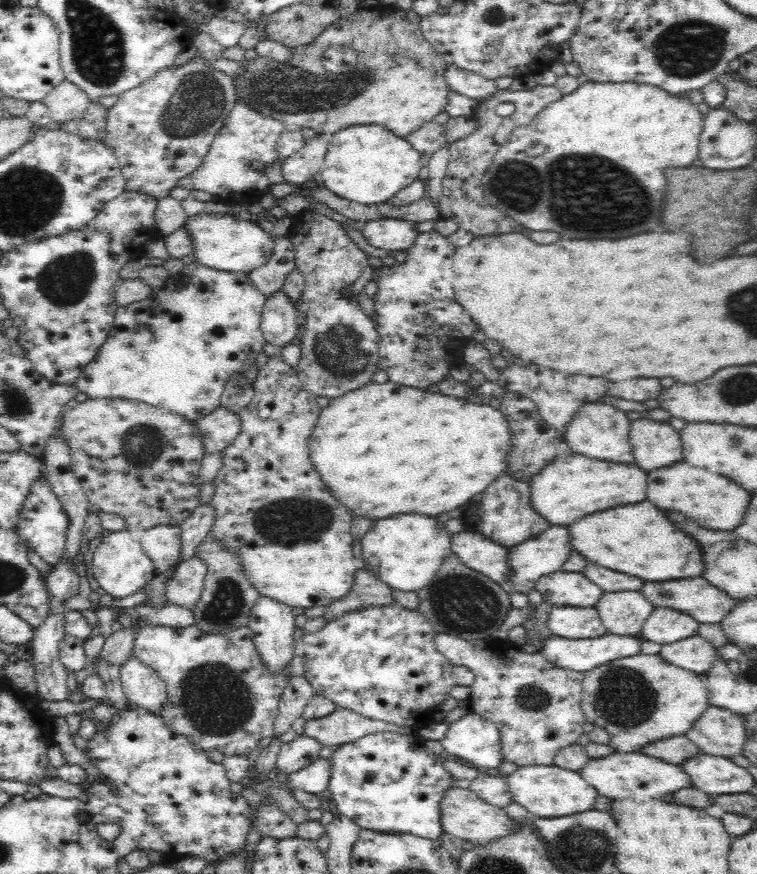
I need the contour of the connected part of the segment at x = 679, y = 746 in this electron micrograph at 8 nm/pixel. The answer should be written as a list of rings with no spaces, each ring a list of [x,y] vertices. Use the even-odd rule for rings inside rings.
[[[682,734],[646,742],[644,746],[640,746],[636,751],[638,754],[644,754],[649,758],[664,761],[671,765],[682,764],[682,762],[693,758],[700,752],[698,746]]]

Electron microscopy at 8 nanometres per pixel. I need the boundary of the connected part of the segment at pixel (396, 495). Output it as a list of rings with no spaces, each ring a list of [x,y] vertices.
[[[390,381],[383,384],[372,382],[356,390],[346,392],[338,398],[330,399],[328,405],[320,410],[318,420],[314,422],[314,428],[310,430],[310,436],[308,436],[306,456],[310,459],[314,471],[318,473],[327,490],[332,492],[332,496],[338,498],[352,512],[352,516],[364,516],[364,518],[376,518],[376,520],[388,518],[388,516],[394,516],[394,514],[438,516],[442,512],[448,512],[448,510],[462,506],[474,494],[483,492],[490,483],[499,478],[499,475],[506,468],[506,454],[508,454],[506,444],[510,444],[510,431],[508,431],[508,421],[501,412],[494,410],[492,406],[484,406],[484,404],[480,406],[480,404],[472,404],[472,402],[466,402],[466,400],[456,400],[456,398],[450,398],[450,396],[424,392],[424,390],[402,386]]]

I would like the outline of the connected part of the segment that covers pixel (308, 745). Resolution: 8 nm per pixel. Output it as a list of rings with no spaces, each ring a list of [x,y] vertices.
[[[306,736],[280,744],[275,763],[280,778],[287,779],[289,774],[315,762],[319,758],[320,748],[322,745],[318,741]]]

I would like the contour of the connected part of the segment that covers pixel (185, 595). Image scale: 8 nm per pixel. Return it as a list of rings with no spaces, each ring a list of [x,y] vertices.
[[[197,557],[176,566],[171,579],[166,582],[166,596],[170,604],[192,608],[196,600],[200,598],[206,575],[206,563]]]

